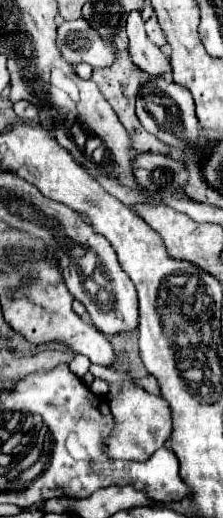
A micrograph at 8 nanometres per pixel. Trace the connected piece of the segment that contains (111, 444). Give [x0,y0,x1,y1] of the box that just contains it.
[89,364,171,461]

